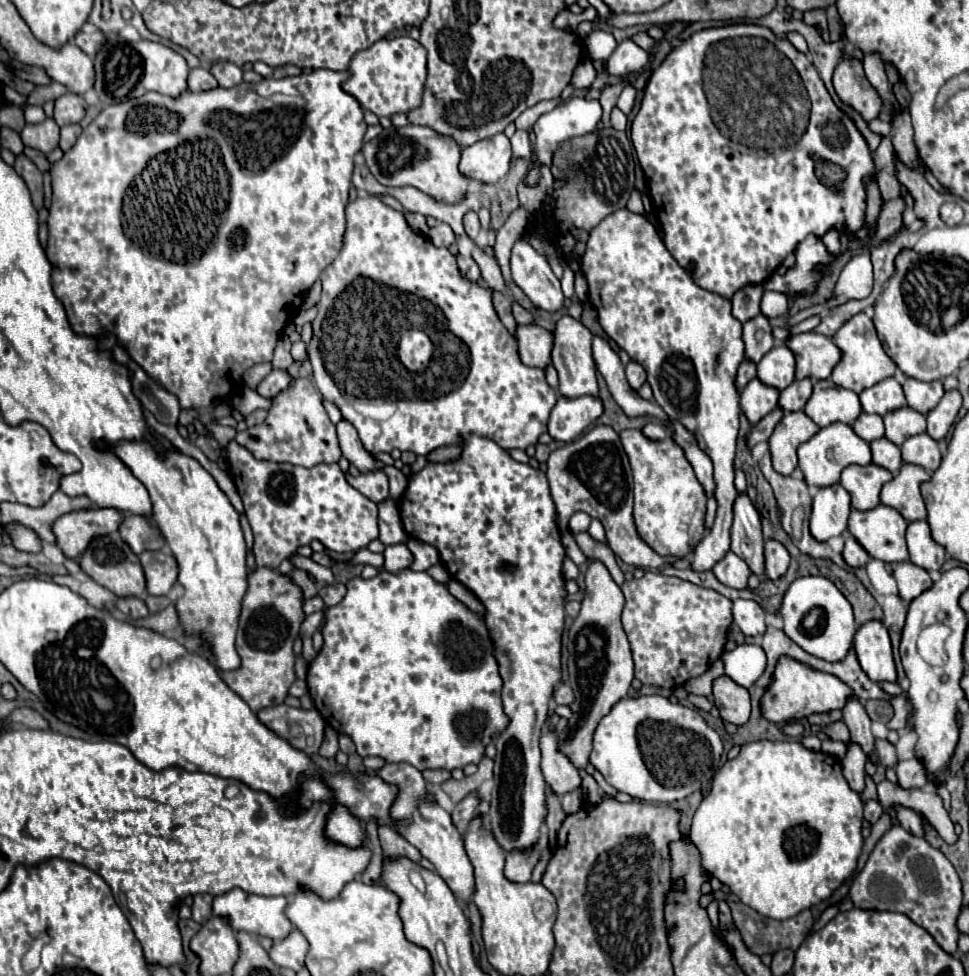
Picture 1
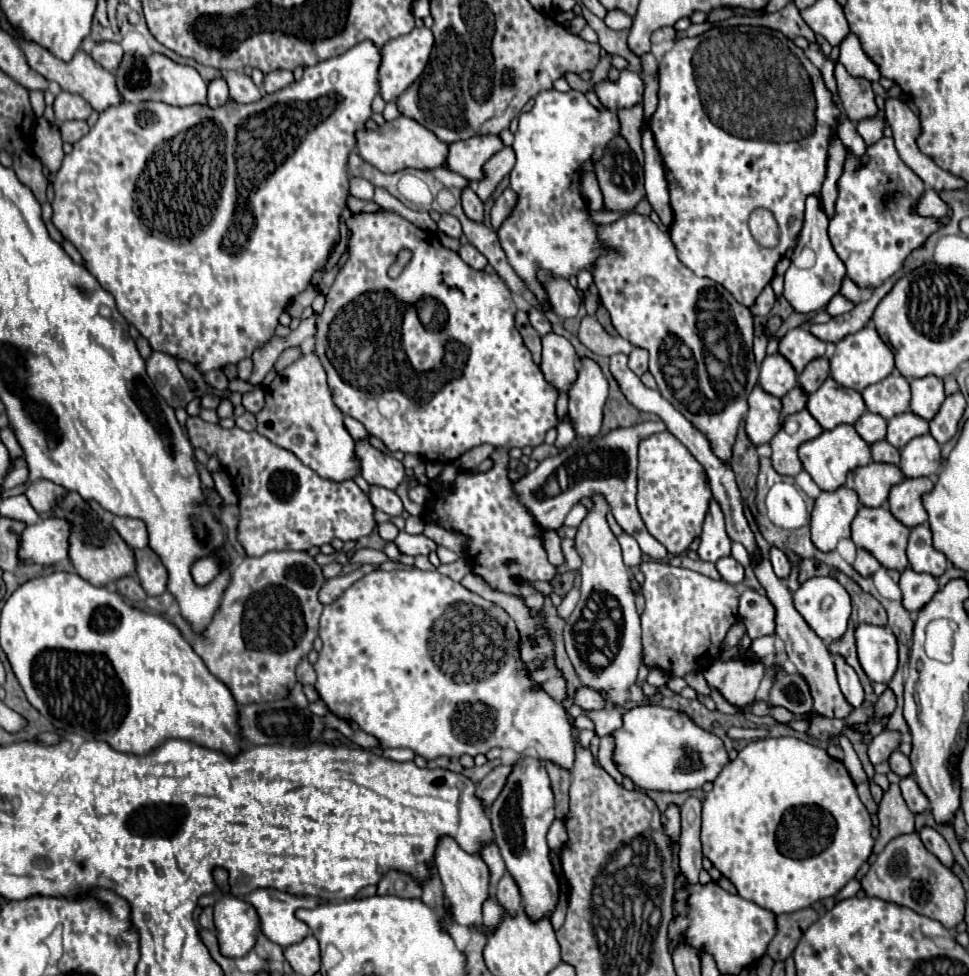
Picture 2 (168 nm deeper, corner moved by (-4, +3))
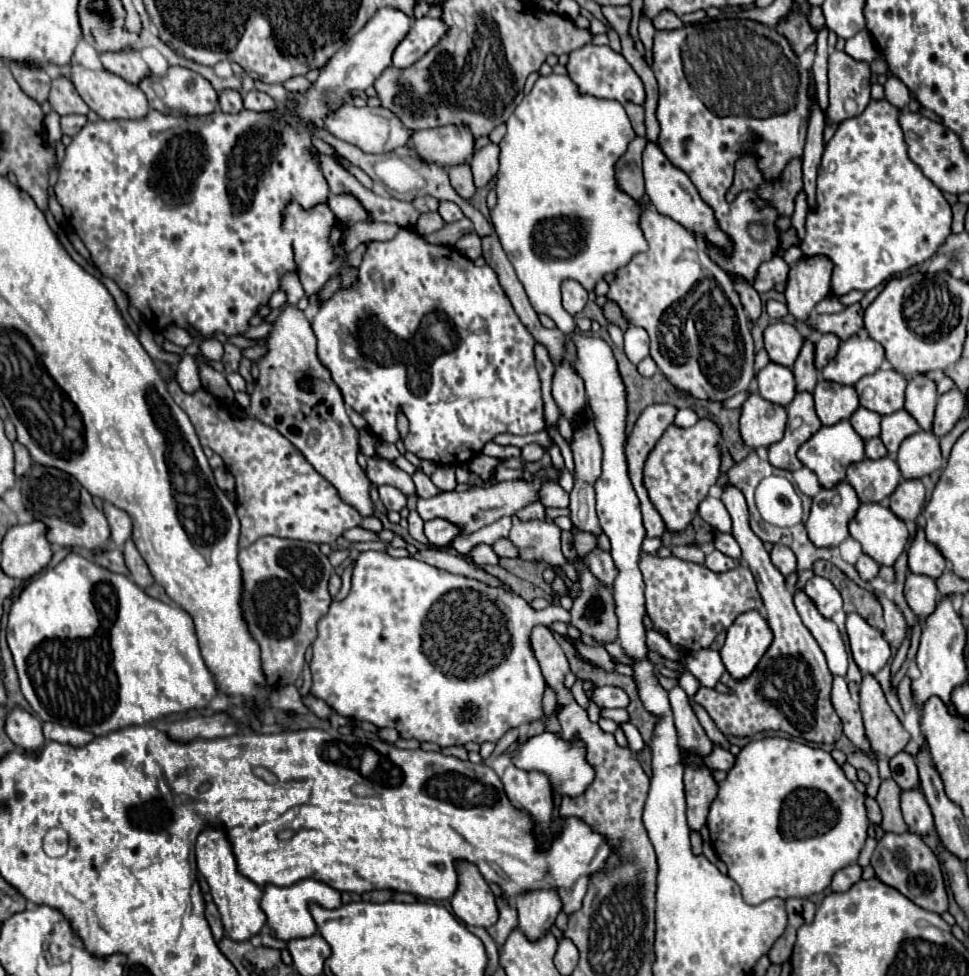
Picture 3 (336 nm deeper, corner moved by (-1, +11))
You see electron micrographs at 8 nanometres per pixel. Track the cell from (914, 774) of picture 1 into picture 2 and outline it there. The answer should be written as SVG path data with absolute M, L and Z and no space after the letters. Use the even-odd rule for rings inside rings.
M912 776L900 780L900 790L902 790L902 798L904 798L904 802L906 802L906 806L910 808L912 814L922 814L922 812L930 810L928 798L918 788L918 784L916 784L916 780Z

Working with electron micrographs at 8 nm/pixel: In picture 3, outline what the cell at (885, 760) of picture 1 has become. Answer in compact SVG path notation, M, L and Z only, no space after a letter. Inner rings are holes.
M899 752L889 760L891 772L893 772L893 780L903 788L915 788L919 784L919 774L917 774L917 766L915 766L915 758L907 752Z

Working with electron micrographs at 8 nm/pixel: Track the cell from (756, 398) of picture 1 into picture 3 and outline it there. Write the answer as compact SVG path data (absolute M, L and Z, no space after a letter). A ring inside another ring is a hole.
M749 392L741 408L741 436L751 448L771 446L783 438L787 412L783 406L765 400L759 392Z

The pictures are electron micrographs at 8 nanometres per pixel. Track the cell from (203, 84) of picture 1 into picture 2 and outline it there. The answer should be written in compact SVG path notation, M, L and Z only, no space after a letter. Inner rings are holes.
M216 78L208 84L208 106L224 106L228 102L228 86L224 78Z

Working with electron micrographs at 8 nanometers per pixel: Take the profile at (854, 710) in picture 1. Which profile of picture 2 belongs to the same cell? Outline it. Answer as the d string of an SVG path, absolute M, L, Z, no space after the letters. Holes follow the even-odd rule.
M832 654L834 664L836 664L836 674L838 674L838 684L846 696L846 700L858 708L864 702L864 690L862 684L856 676L856 672L852 670L852 666L848 666L848 662L844 662L844 658L840 658L840 654Z

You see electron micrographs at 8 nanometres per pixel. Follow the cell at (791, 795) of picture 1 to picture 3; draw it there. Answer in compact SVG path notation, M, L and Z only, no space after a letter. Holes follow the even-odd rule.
M767 736L767 738L761 738L761 740L751 740L737 754L733 768L729 768L727 778L723 782L719 782L717 796L713 798L713 802L709 806L707 828L709 828L711 844L713 844L715 852L717 852L717 856L727 864L729 876L739 884L739 888L741 888L743 898L745 898L747 904L761 904L761 902L765 902L769 898L783 898L783 900L787 900L791 896L795 896L795 898L807 898L811 894L819 894L825 888L829 888L831 886L831 878L833 878L833 874L837 870L841 870L841 868L851 866L851 864L857 862L859 852L861 852L861 848L863 848L863 844L867 840L867 828L869 828L869 818L867 818L863 800L865 800L865 794L861 794L853 786L853 782L843 774L841 766L833 760L833 756L827 750L815 748L815 746L797 742L797 740L781 738L781 736Z

